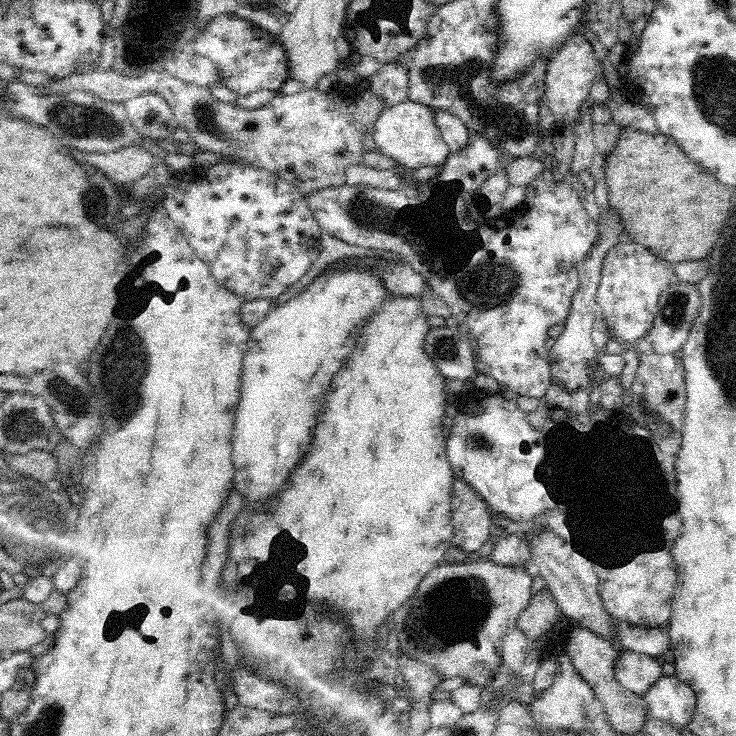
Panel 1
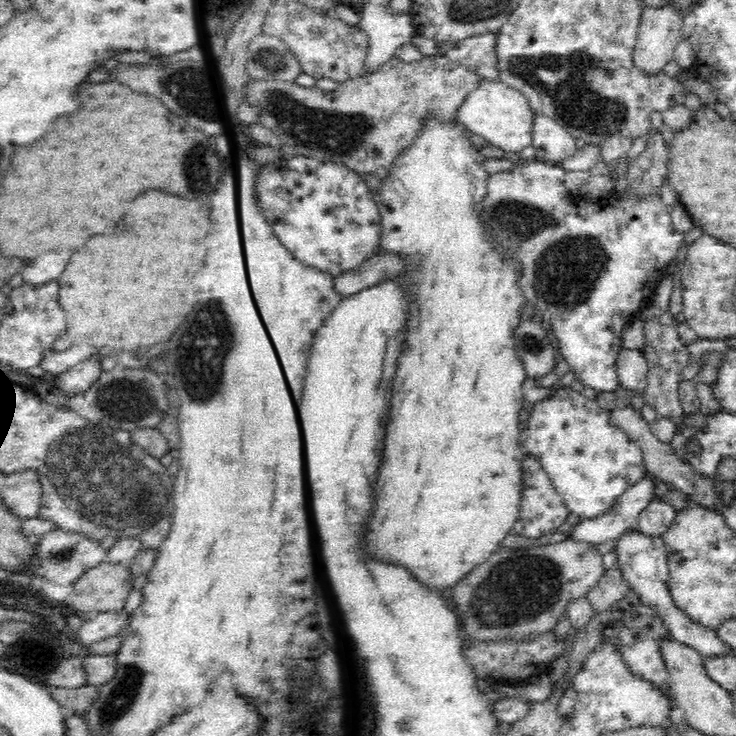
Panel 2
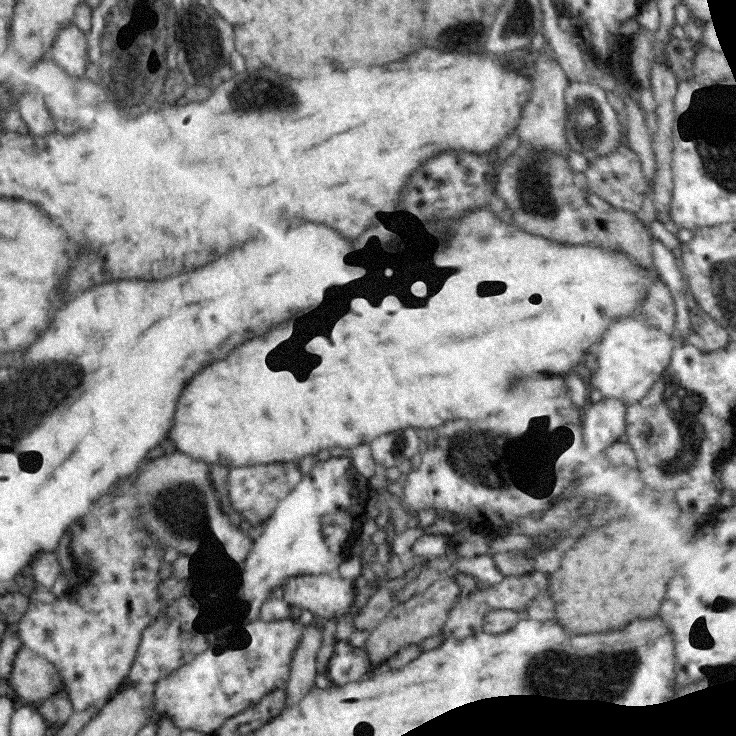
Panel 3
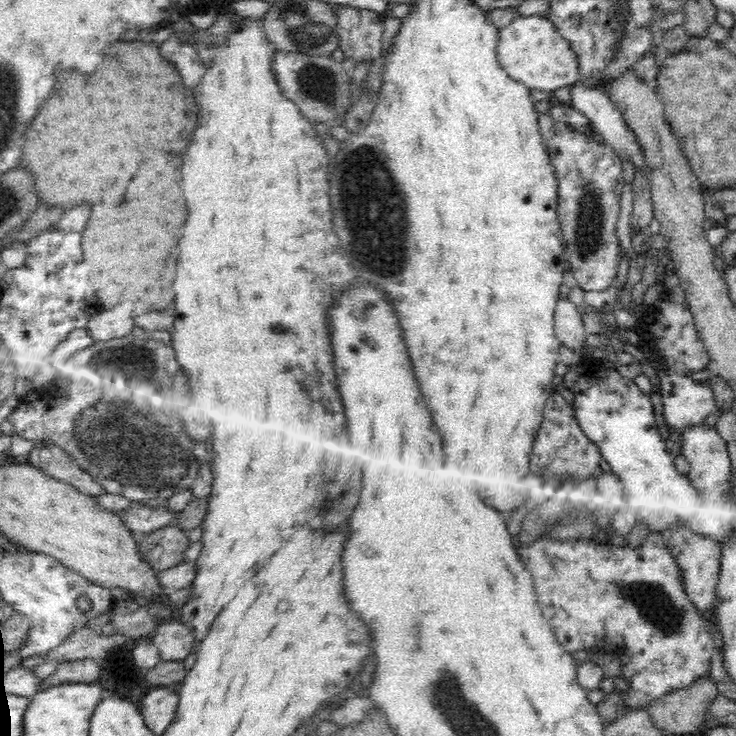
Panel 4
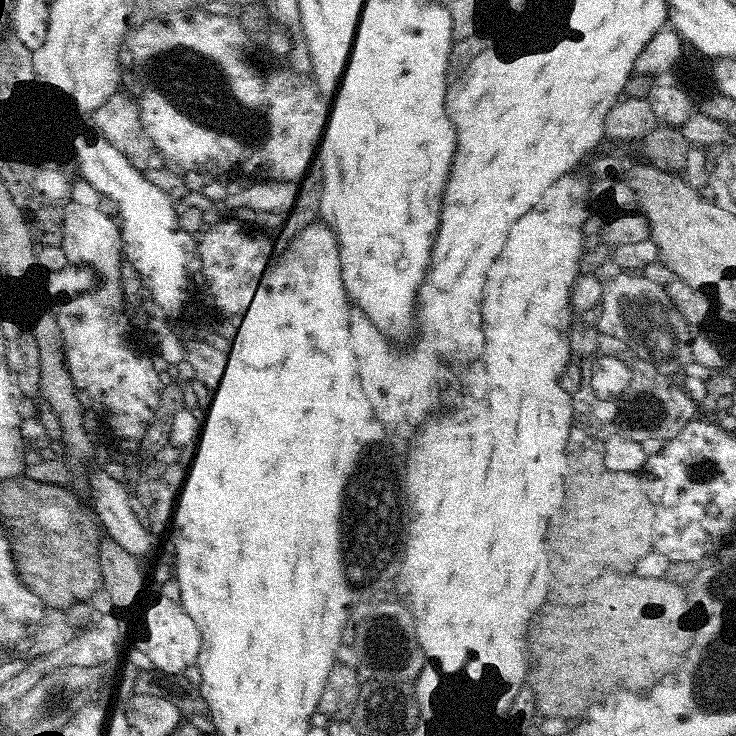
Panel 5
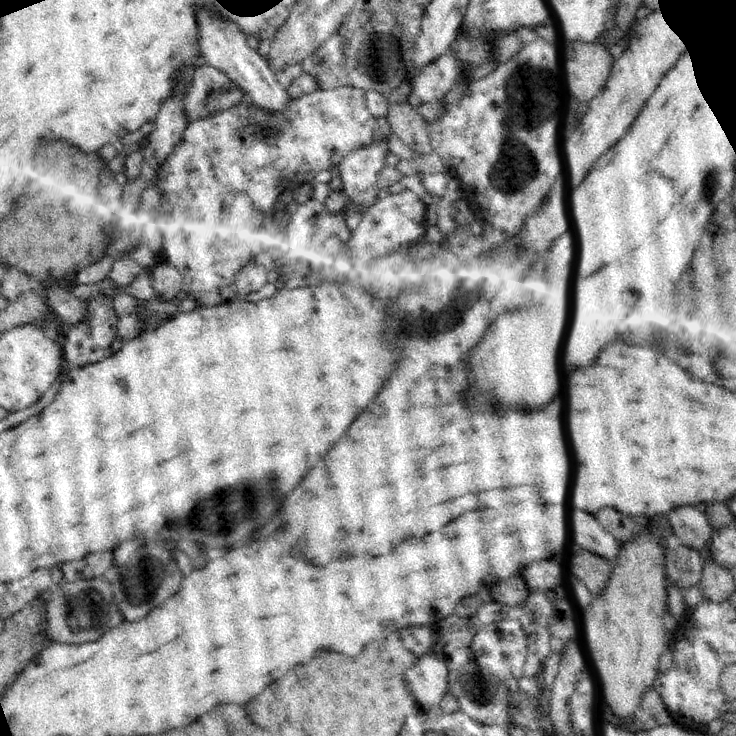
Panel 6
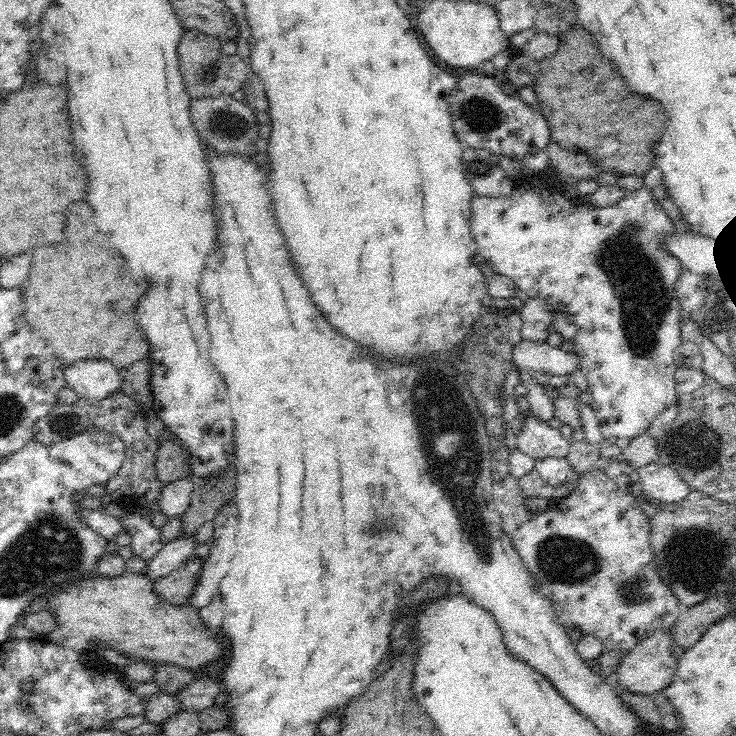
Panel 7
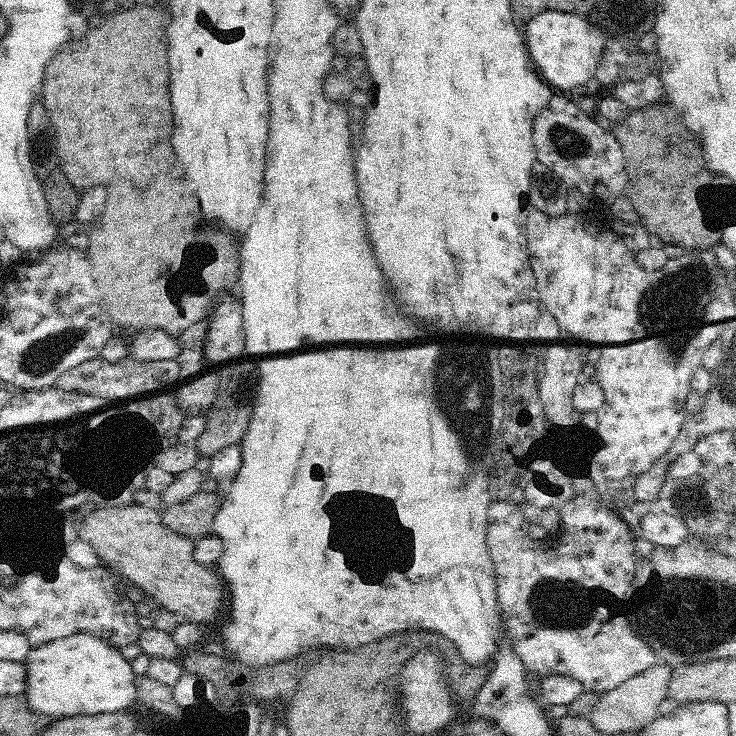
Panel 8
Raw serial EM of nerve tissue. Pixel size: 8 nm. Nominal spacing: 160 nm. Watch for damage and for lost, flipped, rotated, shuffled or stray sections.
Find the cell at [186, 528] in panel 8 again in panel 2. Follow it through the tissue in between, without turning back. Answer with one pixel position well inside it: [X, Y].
[106, 588]

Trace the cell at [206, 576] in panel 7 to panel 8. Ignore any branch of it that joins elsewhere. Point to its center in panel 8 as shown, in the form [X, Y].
[225, 465]

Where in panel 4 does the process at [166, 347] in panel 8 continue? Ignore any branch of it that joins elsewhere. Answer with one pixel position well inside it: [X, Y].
[117, 323]

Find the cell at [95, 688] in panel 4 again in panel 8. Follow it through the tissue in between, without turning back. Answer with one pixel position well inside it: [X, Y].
[84, 675]

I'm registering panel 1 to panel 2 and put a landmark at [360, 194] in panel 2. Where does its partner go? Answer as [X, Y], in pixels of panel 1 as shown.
[288, 209]

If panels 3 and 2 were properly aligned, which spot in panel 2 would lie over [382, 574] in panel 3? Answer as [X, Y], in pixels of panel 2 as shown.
[660, 399]

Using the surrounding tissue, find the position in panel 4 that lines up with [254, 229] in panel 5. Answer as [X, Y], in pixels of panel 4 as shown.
[558, 476]

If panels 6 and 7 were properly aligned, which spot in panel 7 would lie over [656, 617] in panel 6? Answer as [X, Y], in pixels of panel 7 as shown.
[101, 650]

